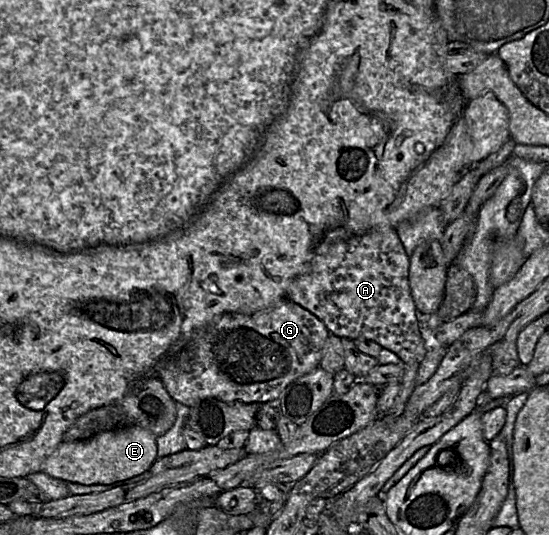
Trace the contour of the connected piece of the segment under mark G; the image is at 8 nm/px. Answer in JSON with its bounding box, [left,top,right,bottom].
[158,299,329,407]

